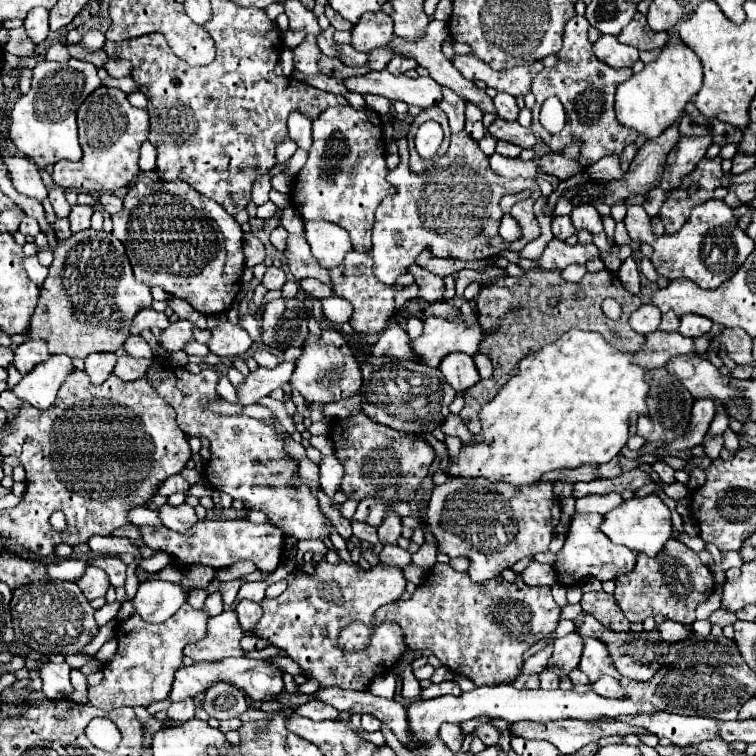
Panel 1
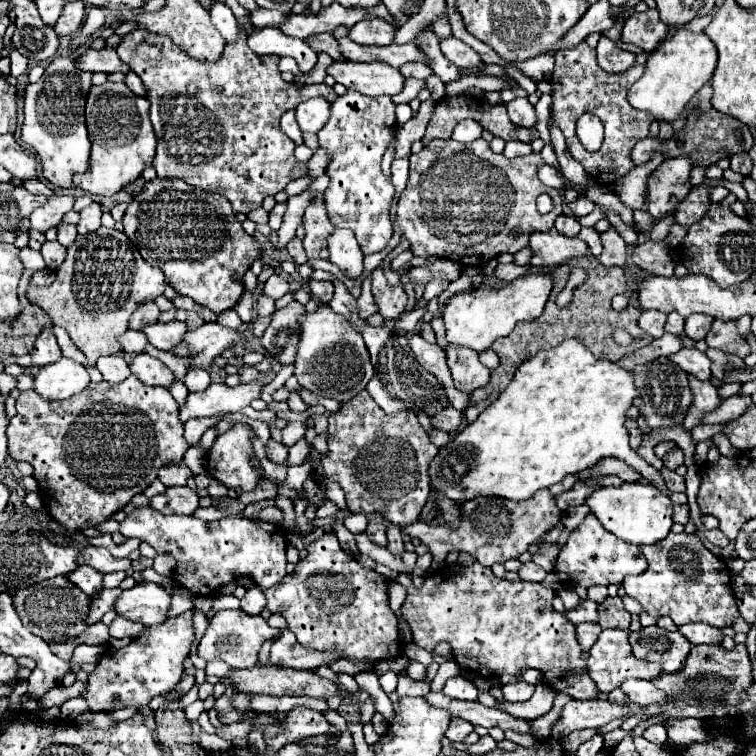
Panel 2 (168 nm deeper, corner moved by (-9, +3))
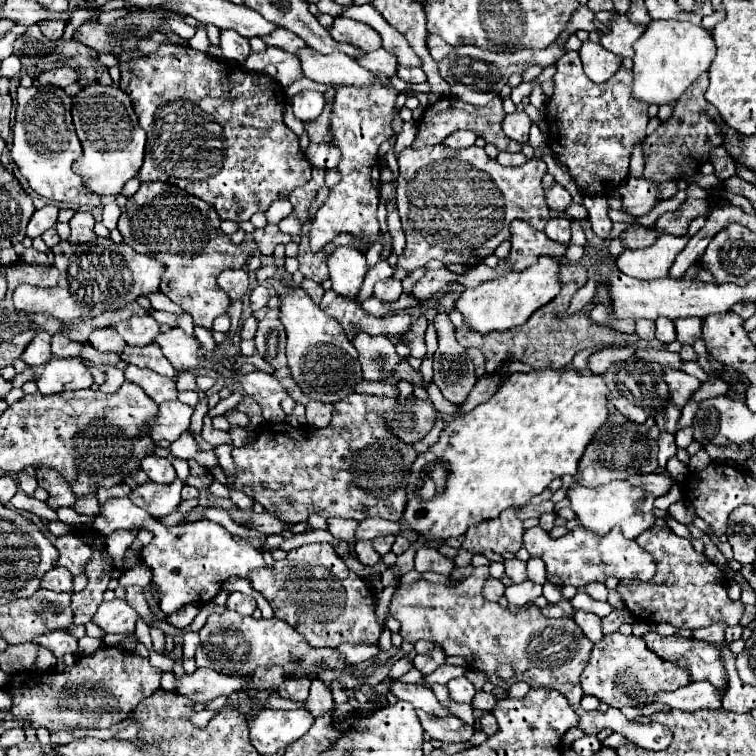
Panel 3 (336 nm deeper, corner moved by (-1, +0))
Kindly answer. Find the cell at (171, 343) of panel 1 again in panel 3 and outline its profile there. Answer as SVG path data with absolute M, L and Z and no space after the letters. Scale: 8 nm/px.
M145 315L145 317L131 317L127 321L121 321L119 325L113 325L119 335L133 347L145 347L145 345L151 345L153 339L161 333L161 327L159 323L151 317L151 315Z

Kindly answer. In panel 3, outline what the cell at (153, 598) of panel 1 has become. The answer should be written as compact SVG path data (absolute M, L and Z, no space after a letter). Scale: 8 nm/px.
M111 599L103 601L93 617L93 621L105 633L133 633L139 613L127 603L127 599Z

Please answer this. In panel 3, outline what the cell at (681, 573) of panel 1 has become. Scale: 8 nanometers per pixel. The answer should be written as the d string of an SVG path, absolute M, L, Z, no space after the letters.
M655 527L647 533L641 533L635 541L653 555L653 559L657 561L657 573L649 581L619 581L617 591L633 617L647 623L671 623L675 627L687 629L709 627L717 621L723 621L729 627L739 625L739 619L743 615L743 603L733 601L727 595L727 579L723 571L705 555L697 553L689 539L677 537L669 527Z

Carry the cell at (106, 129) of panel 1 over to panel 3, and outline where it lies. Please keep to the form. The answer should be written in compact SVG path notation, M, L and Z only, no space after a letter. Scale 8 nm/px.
M89 85L75 97L71 113L83 145L83 155L73 165L75 173L83 179L83 185L99 197L121 193L123 185L139 173L145 153L145 133L137 123L129 95L113 85Z

